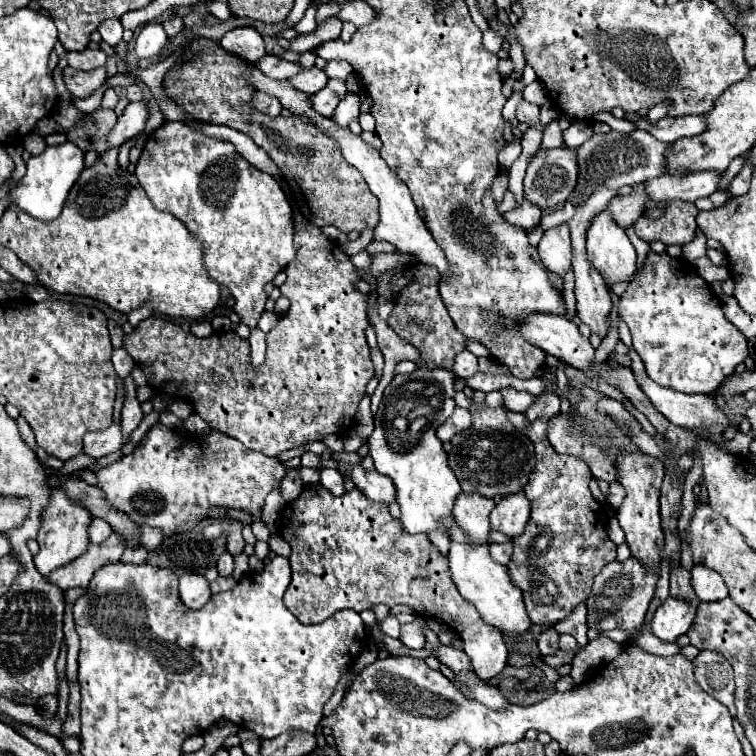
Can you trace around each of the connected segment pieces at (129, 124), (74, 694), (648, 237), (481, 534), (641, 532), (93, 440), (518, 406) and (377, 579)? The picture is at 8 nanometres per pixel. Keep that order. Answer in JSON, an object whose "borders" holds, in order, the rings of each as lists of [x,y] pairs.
{"borders":[[[[142,102],[128,104],[126,110],[122,112],[122,116],[118,116],[116,126],[106,136],[108,148],[122,146],[126,140],[138,136],[146,126],[146,118],[148,118],[148,108]]],[[[68,680],[70,700],[68,700],[68,716],[64,722],[64,736],[80,734],[80,684],[78,680]]],[[[666,202],[664,214],[658,220],[650,220],[648,216],[640,216],[634,222],[636,236],[646,240],[648,244],[652,242],[664,242],[668,244],[678,244],[684,246],[692,242],[696,234],[696,214],[698,208],[692,202]]],[[[460,494],[454,506],[454,518],[462,530],[466,530],[466,536],[472,542],[488,542],[490,536],[490,520],[488,514],[492,512],[492,500],[482,498],[480,494]]],[[[628,452],[616,458],[618,482],[626,490],[626,498],[622,506],[616,510],[616,518],[626,532],[626,542],[634,556],[638,556],[646,566],[658,566],[660,550],[664,544],[664,532],[660,526],[660,486],[664,480],[664,466],[658,458],[650,458],[646,454]]],[[[112,422],[106,430],[96,430],[84,436],[84,454],[92,458],[102,458],[110,452],[120,450],[130,438],[122,436],[122,424]]],[[[514,388],[502,390],[502,396],[504,396],[504,406],[512,412],[526,412],[534,402],[534,398],[528,392],[518,392]]],[[[320,484],[304,486],[300,498],[286,504],[280,520],[280,534],[292,546],[292,582],[284,594],[284,604],[302,624],[318,624],[344,608],[362,612],[374,604],[386,604],[390,608],[396,604],[406,604],[422,618],[442,618],[442,622],[454,628],[464,642],[464,652],[468,652],[466,656],[470,658],[474,672],[482,680],[492,680],[506,668],[508,648],[504,644],[502,632],[482,622],[474,606],[470,606],[470,602],[458,594],[458,588],[454,586],[448,572],[448,558],[438,552],[426,534],[406,534],[400,522],[390,516],[388,504],[370,502],[358,488],[342,496],[334,496]]]]}

